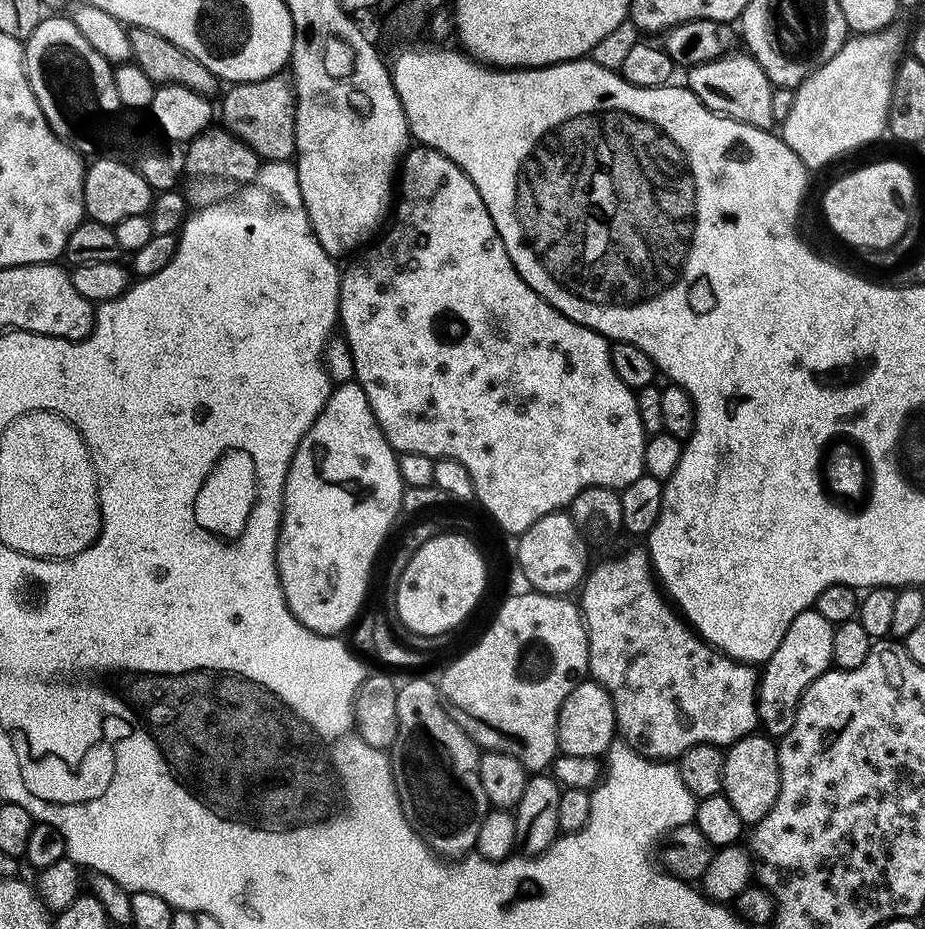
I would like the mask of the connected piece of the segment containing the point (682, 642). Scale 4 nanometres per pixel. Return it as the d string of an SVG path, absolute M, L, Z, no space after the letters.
M643 547L632 548L629 552L622 553L621 556L612 556L609 560L602 561L601 564L593 563L588 575L584 577L583 584L578 589L579 596L580 617L584 619L584 629L588 639L588 671L591 679L602 685L610 694L610 698L614 702L614 714L616 715L616 727L619 735L631 744L637 752L654 760L672 762L683 752L690 750L690 746L698 746L699 744L731 746L735 740L741 740L743 736L751 736L757 731L756 724L761 723L758 703L760 682L757 669L751 664L742 664L739 660L731 660L724 653L717 652L711 644L706 643L688 625L687 620L680 615L668 597L664 595L656 579L656 574L652 570L652 559L648 557L648 553Z

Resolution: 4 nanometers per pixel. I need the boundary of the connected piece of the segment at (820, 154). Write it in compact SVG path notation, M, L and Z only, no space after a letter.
M895 27L884 28L881 32L866 32L863 34L853 35L845 40L844 45L838 50L838 54L834 54L834 58L830 58L824 63L819 70L811 72L809 76L802 81L799 88L795 89L793 98L793 108L789 112L789 116L782 121L782 138L786 142L786 146L790 146L790 150L794 150L794 154L798 154L798 158L804 163L804 167L809 170L815 170L823 166L827 160L832 160L835 156L840 156L843 152L852 152L855 148L860 148L863 144L872 144L880 135L885 135L888 127L888 111L892 108L892 85L896 83L896 70L902 59L902 53L905 51L906 40L904 44L904 36L900 32L896 32Z

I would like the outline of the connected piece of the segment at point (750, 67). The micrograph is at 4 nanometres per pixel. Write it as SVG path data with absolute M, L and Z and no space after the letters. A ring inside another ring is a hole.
M736 50L726 56L719 56L705 64L698 64L687 73L687 87L712 112L728 116L743 124L755 128L771 129L774 124L773 103L771 94L774 86L766 78L762 66L751 54ZM741 52L741 53L740 53ZM744 55L744 56L743 56Z

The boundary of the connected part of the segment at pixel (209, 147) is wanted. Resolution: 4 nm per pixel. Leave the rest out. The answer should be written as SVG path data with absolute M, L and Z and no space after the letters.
M223 126L209 127L208 131L196 136L184 152L184 175L182 193L193 209L214 206L228 200L255 180L262 167L260 156L243 142L227 132Z

